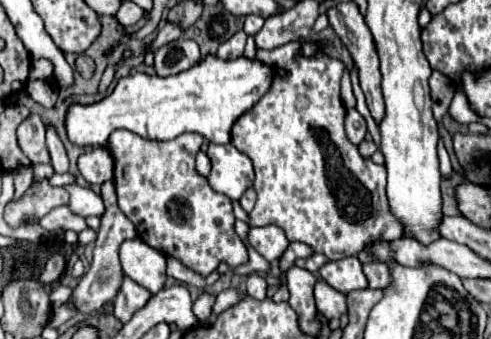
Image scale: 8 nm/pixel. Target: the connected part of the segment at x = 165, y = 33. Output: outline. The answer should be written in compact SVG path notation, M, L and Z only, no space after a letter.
M168 21L168 23L158 31L158 37L148 45L148 49L154 51L154 49L158 49L158 47L170 43L170 41L176 41L176 39L182 37L182 33L184 33L184 29L180 27L180 23L170 23L170 21Z

